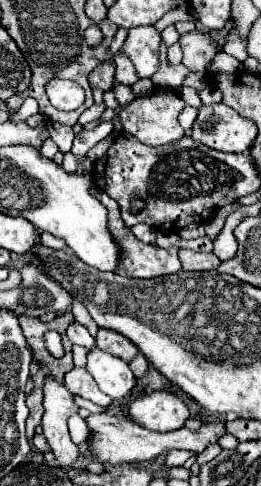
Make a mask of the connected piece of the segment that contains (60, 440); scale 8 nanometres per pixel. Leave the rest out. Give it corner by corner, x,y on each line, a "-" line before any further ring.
51,378
45,380
45,414
43,414
43,436
55,454
55,464
59,468
73,464
79,458
79,446
75,446
69,438
67,420
71,414
79,412
79,406
73,402
73,396
67,392
65,386
53,382

